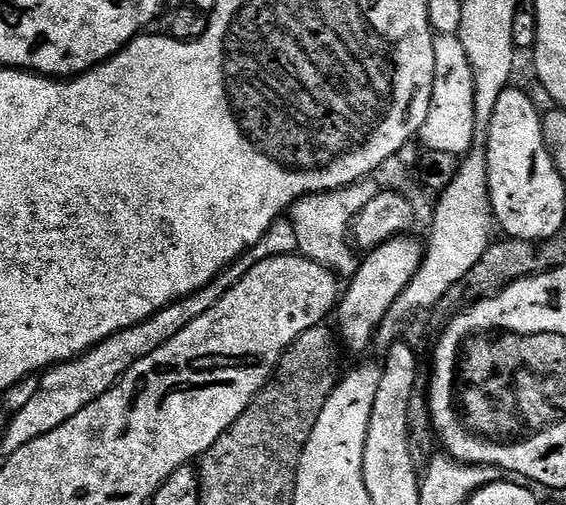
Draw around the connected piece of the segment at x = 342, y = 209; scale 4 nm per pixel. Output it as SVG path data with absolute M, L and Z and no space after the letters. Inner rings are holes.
M368 177L341 190L307 195L295 202L289 212L289 220L295 229L298 254L317 264L330 267L342 280L349 281L355 276L361 261L359 257L353 257L352 248L349 245L348 248L344 241L361 209L379 195L381 187L375 181L374 178Z

